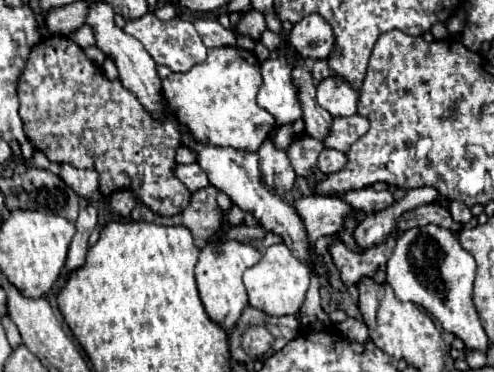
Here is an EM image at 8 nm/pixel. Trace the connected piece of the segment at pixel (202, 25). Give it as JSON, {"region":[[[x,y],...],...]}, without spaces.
{"region":[[[198,20],[194,22],[194,28],[198,30],[202,42],[206,48],[216,48],[216,46],[234,46],[236,38],[232,30],[222,28],[214,20]]]}

